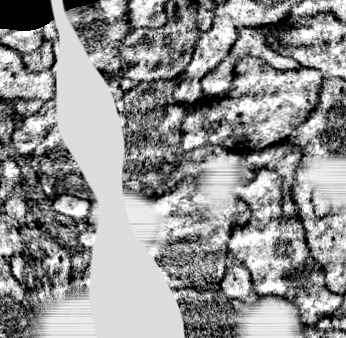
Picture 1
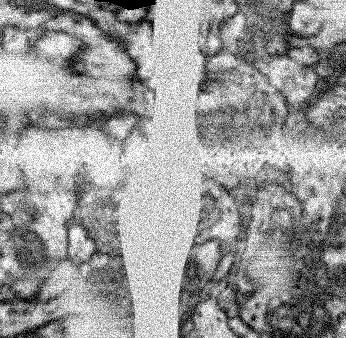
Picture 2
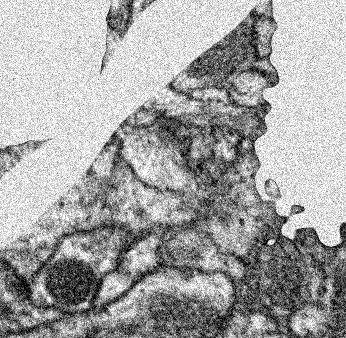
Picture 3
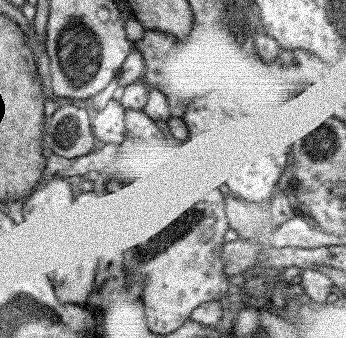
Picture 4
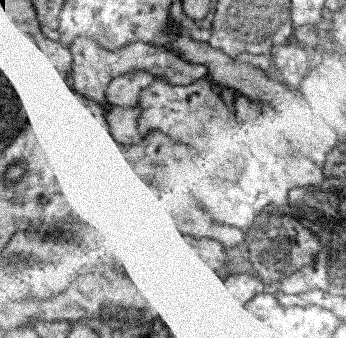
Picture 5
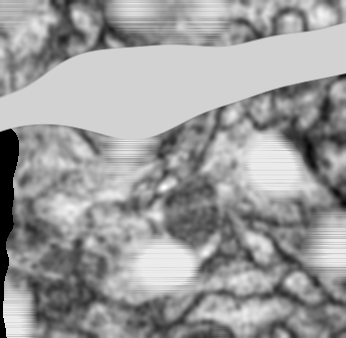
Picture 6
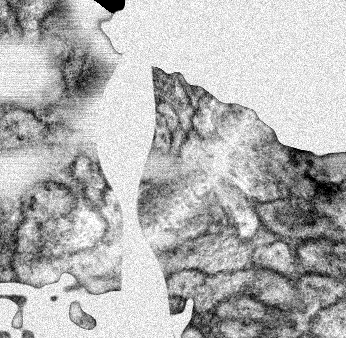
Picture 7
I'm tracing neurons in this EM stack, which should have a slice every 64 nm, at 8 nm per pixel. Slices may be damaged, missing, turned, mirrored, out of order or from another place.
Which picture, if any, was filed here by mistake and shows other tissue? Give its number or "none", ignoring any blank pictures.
4

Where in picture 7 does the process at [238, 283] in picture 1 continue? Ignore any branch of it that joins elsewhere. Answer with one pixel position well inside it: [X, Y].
[235, 203]

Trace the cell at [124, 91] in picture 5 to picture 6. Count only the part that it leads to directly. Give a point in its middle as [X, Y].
[262, 110]

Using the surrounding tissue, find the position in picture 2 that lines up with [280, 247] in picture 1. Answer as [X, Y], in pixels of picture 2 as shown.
[28, 210]

